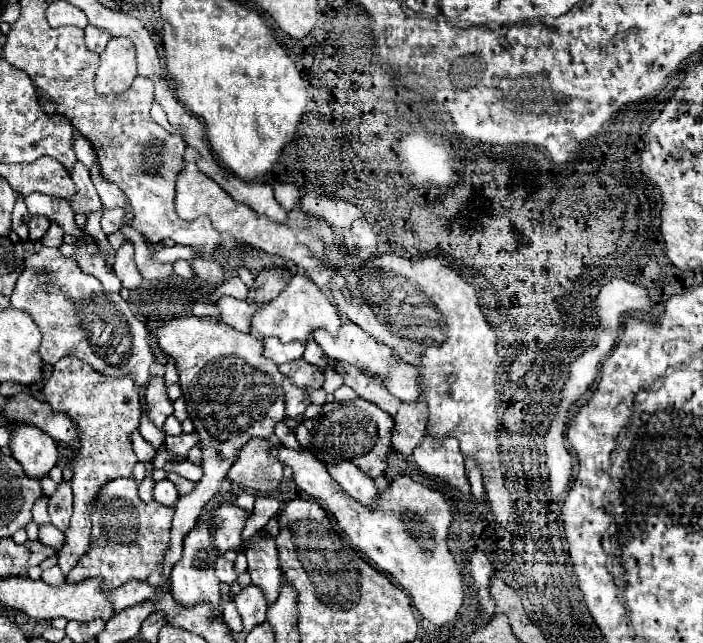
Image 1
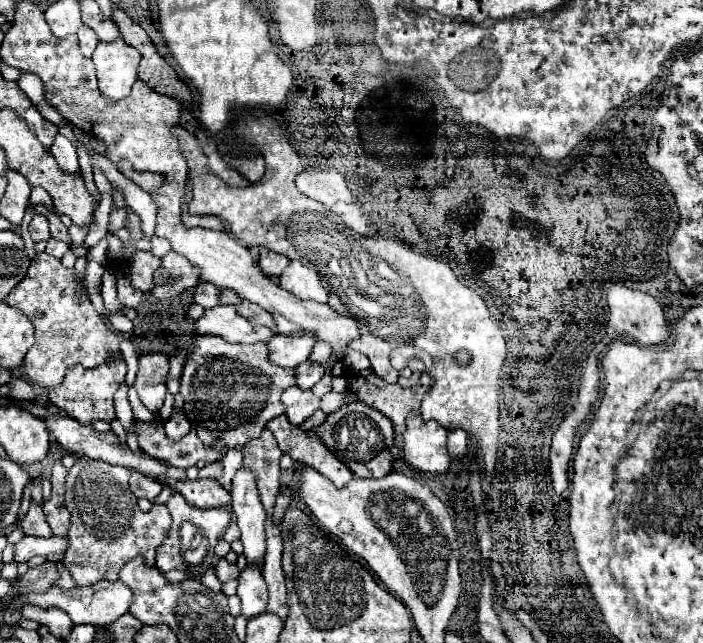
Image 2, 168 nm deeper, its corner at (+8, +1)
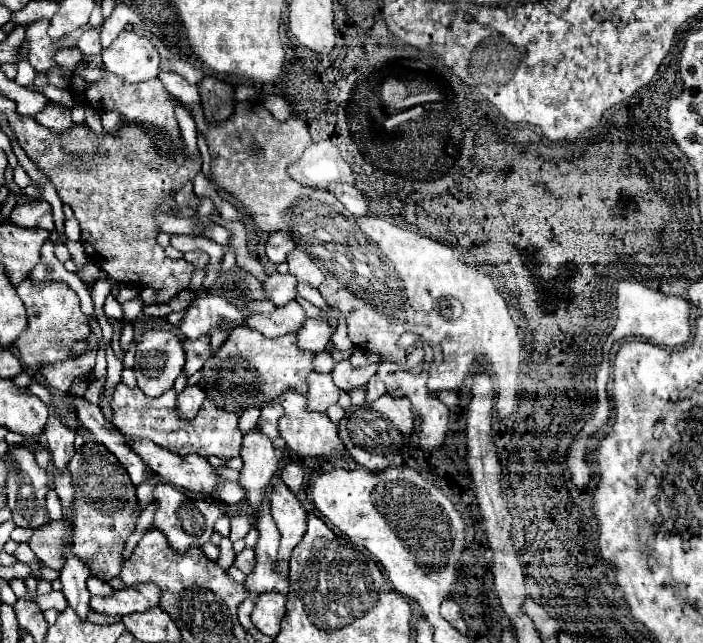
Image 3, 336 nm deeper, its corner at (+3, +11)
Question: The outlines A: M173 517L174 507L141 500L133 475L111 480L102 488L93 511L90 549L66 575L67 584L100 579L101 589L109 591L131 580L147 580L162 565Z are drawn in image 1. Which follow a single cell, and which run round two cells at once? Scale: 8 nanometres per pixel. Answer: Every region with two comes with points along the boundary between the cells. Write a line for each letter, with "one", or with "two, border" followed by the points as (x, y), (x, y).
A: one

